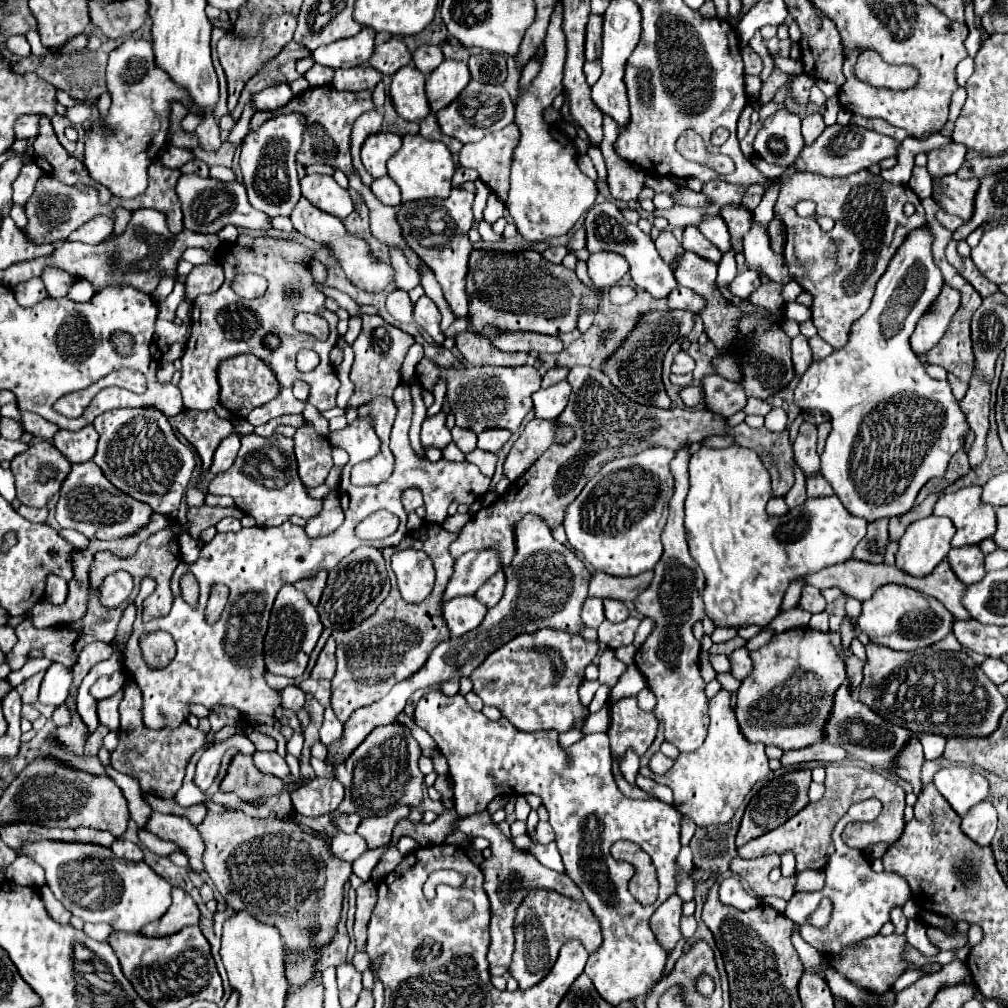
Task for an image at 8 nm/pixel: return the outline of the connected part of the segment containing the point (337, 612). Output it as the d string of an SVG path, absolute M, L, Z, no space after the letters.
M360 546L350 556L340 560L334 570L330 570L326 588L318 604L320 622L324 624L324 628L330 630L354 628L370 614L374 614L374 610L388 596L388 592L390 592L390 578L384 566L382 552L372 546Z

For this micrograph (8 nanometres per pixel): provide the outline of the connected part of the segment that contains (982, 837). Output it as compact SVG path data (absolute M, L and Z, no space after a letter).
M984 800L982 804L970 808L970 812L962 818L962 832L978 846L988 846L996 832L996 824L998 824L996 808Z

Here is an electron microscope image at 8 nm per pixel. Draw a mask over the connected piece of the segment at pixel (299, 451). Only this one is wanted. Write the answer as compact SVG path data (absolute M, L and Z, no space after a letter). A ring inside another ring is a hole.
M310 424L298 428L292 440L302 484L306 488L324 484L330 468L334 466L330 454L330 442L324 436L316 434Z

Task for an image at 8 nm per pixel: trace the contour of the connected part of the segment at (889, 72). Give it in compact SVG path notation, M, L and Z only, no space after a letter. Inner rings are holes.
M860 50L855 75L874 86L890 86L890 88L910 88L914 80L918 80L918 72L910 66L890 66L886 64L876 50Z

